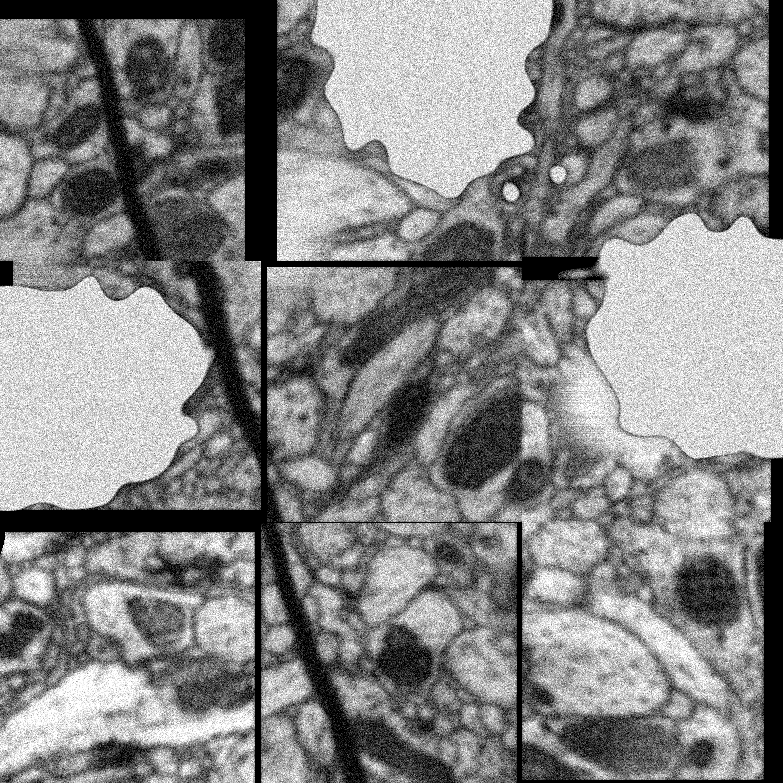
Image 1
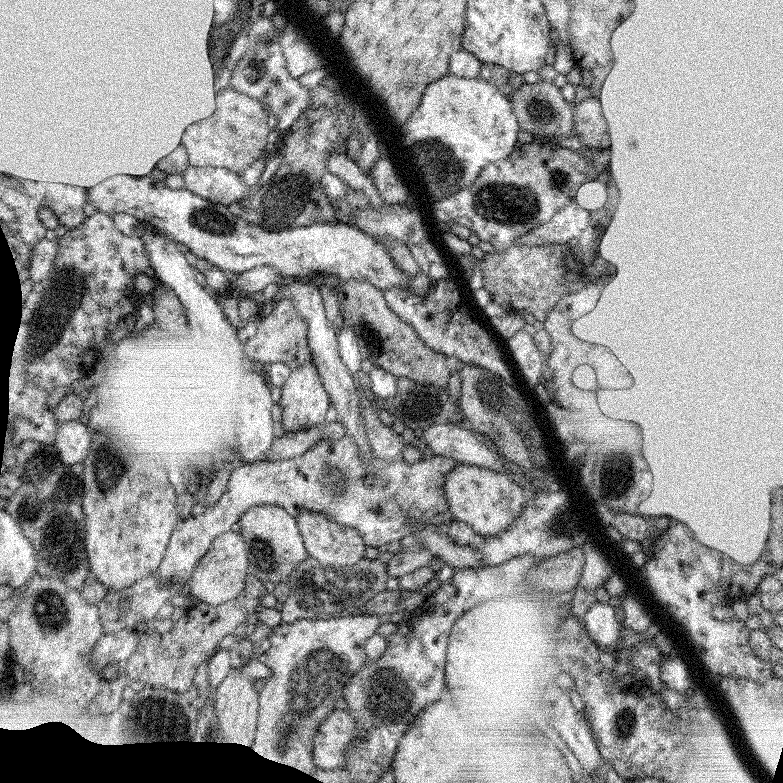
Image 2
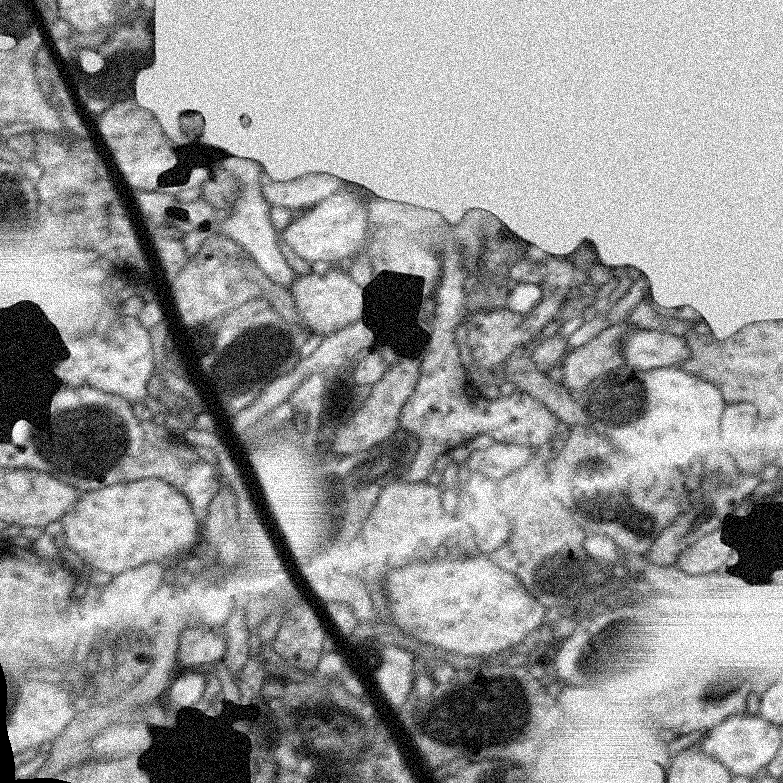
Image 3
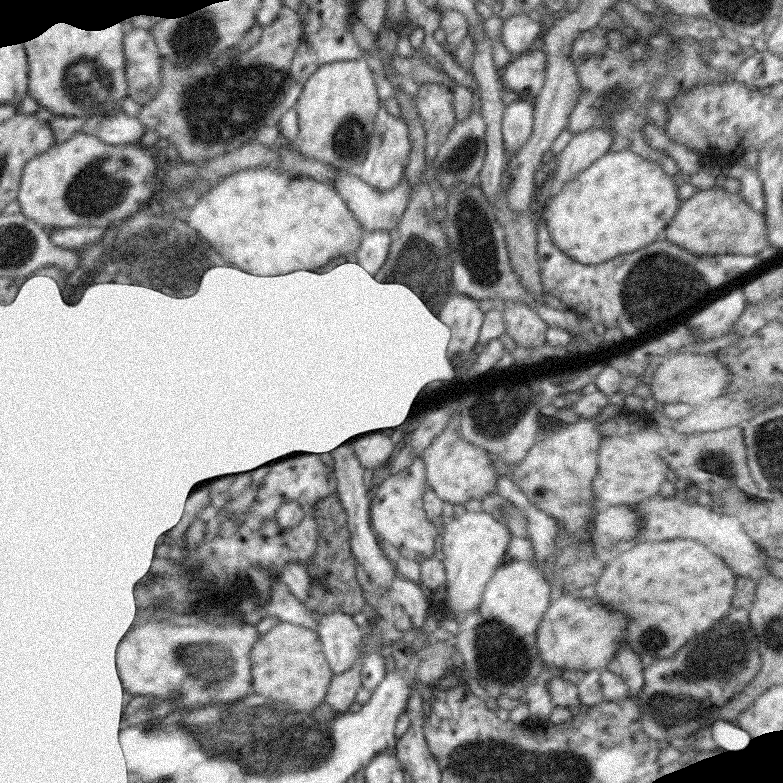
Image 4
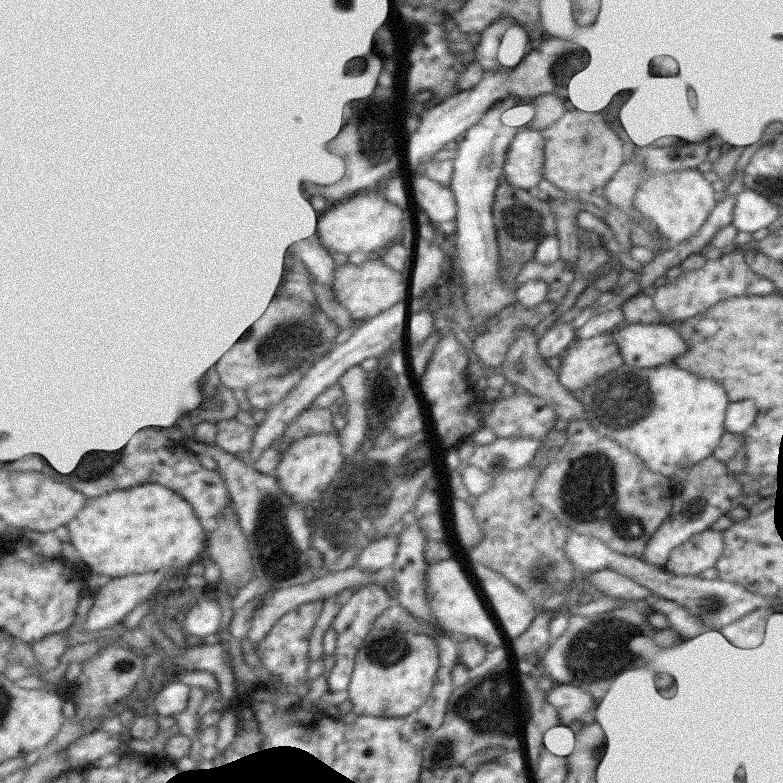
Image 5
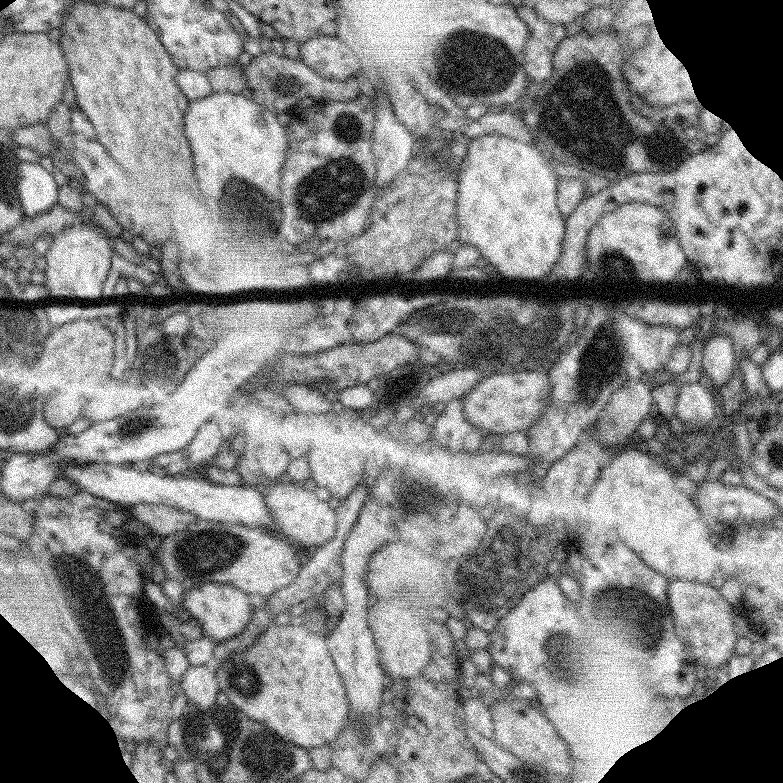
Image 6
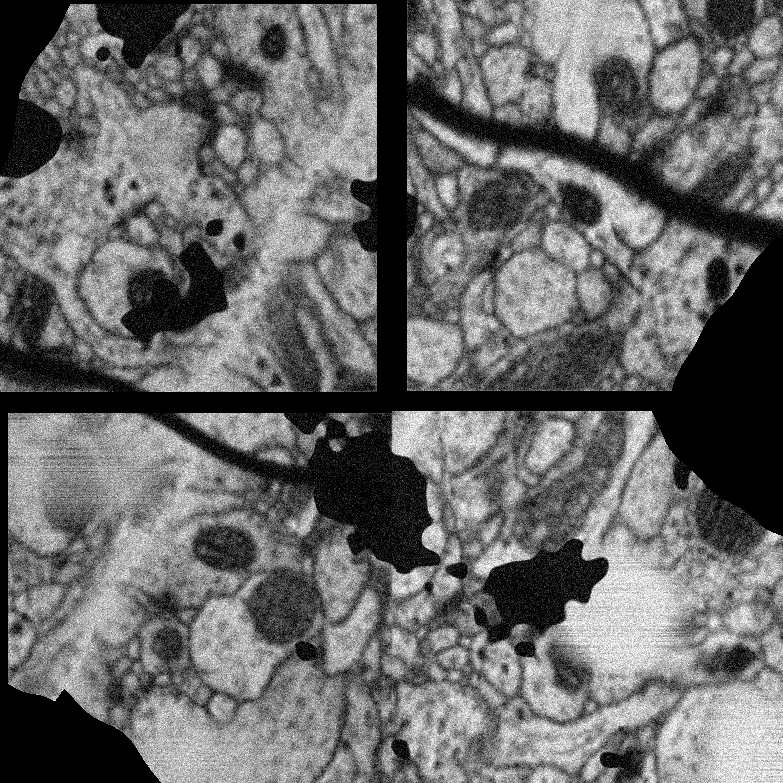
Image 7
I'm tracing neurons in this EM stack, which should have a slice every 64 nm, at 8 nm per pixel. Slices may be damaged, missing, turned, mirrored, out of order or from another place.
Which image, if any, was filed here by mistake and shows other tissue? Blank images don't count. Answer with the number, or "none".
none

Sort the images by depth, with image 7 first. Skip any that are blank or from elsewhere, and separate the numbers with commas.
7, 2, 6, 5, 3, 4, 1

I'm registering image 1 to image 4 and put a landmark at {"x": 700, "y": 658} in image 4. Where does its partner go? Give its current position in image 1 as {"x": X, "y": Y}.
{"x": 590, "y": 738}

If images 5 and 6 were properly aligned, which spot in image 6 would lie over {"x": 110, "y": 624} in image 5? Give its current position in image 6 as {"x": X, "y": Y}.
{"x": 748, "y": 494}

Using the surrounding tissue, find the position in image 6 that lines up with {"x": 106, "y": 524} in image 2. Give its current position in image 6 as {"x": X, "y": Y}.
{"x": 278, "y": 706}

